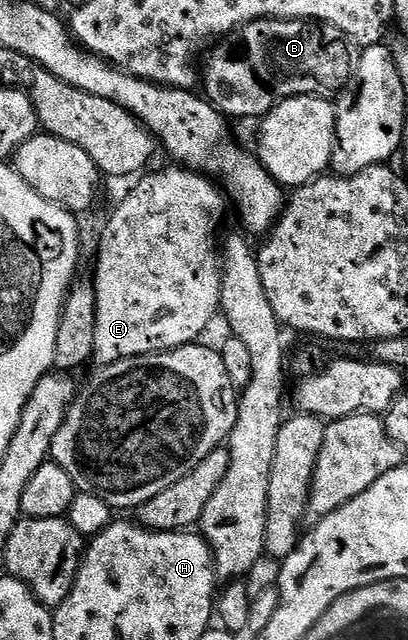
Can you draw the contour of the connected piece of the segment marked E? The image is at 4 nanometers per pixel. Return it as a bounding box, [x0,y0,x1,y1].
[92,166,227,365]

